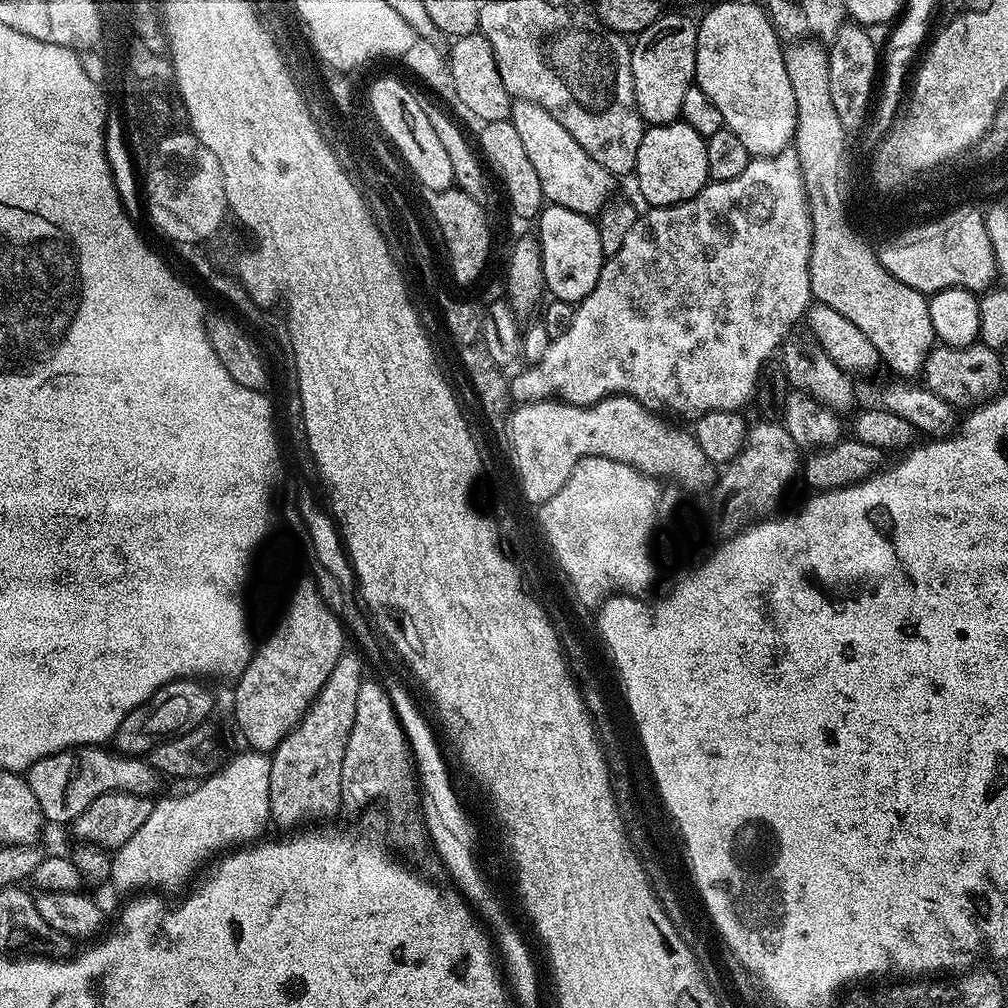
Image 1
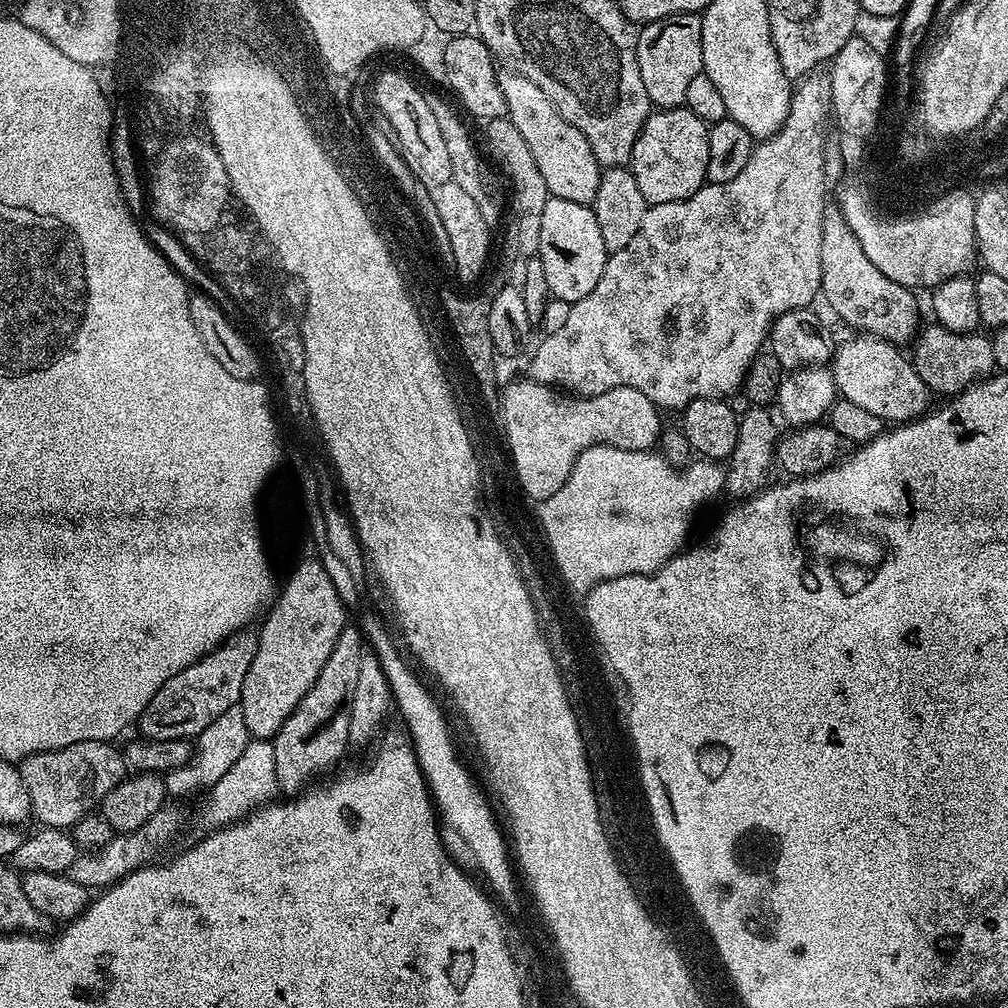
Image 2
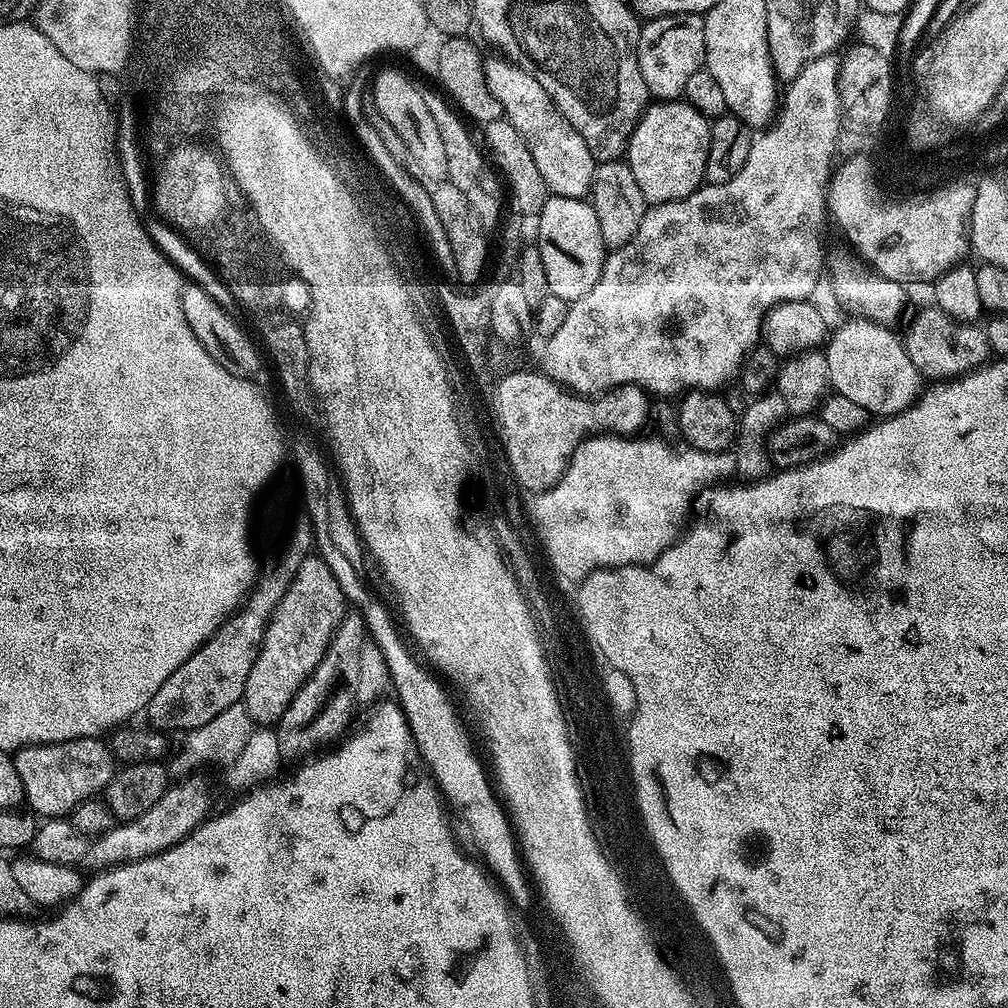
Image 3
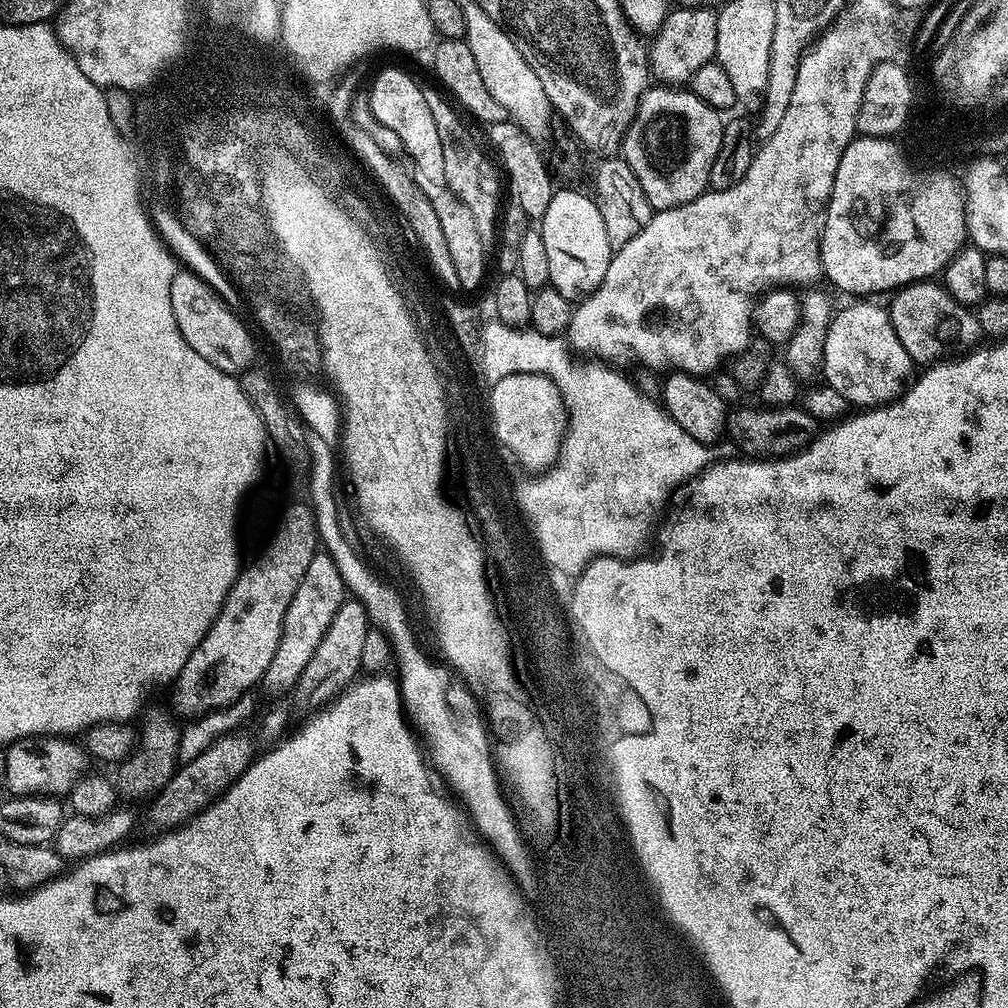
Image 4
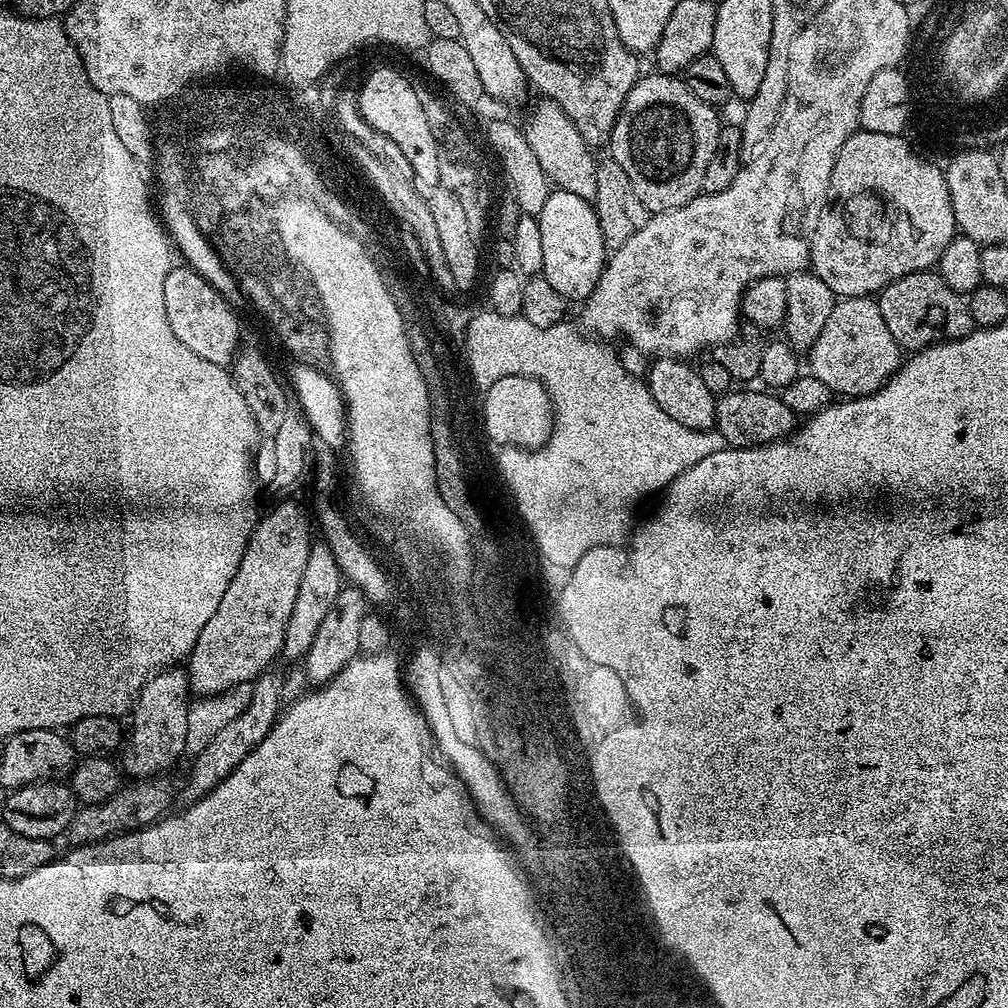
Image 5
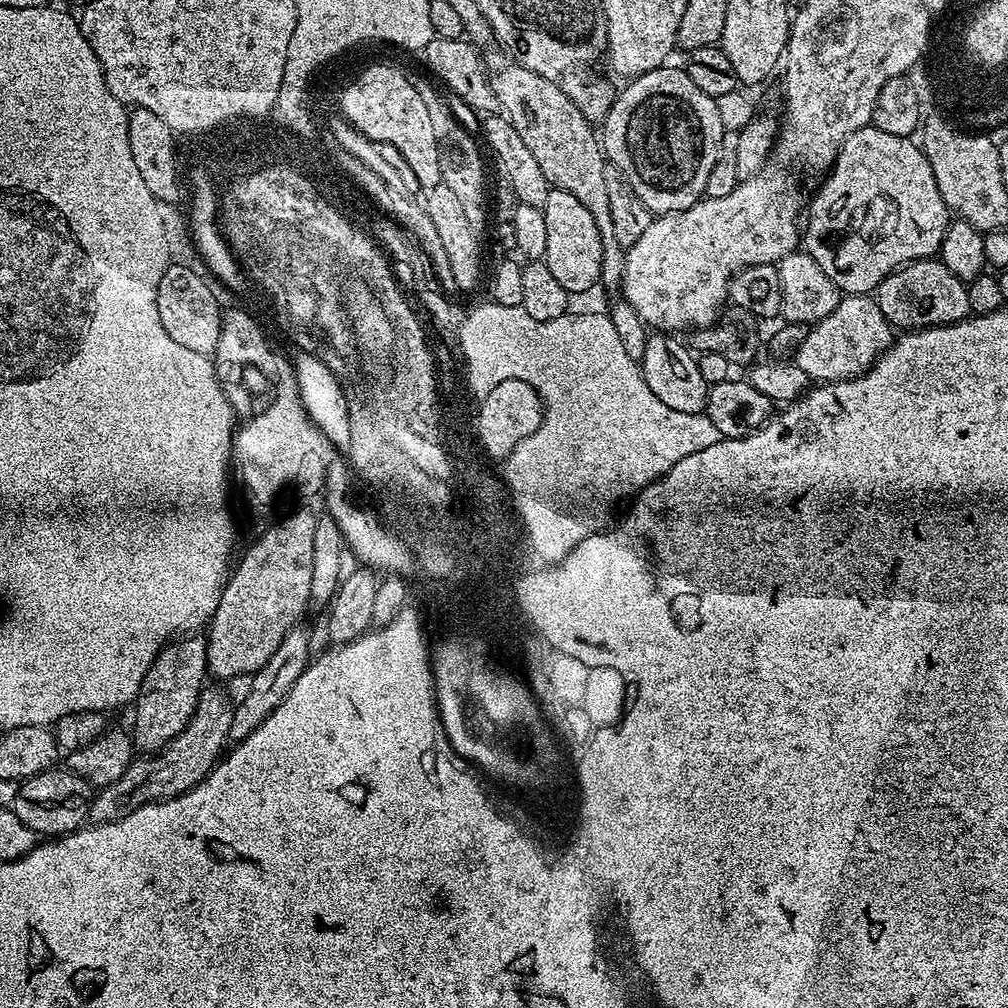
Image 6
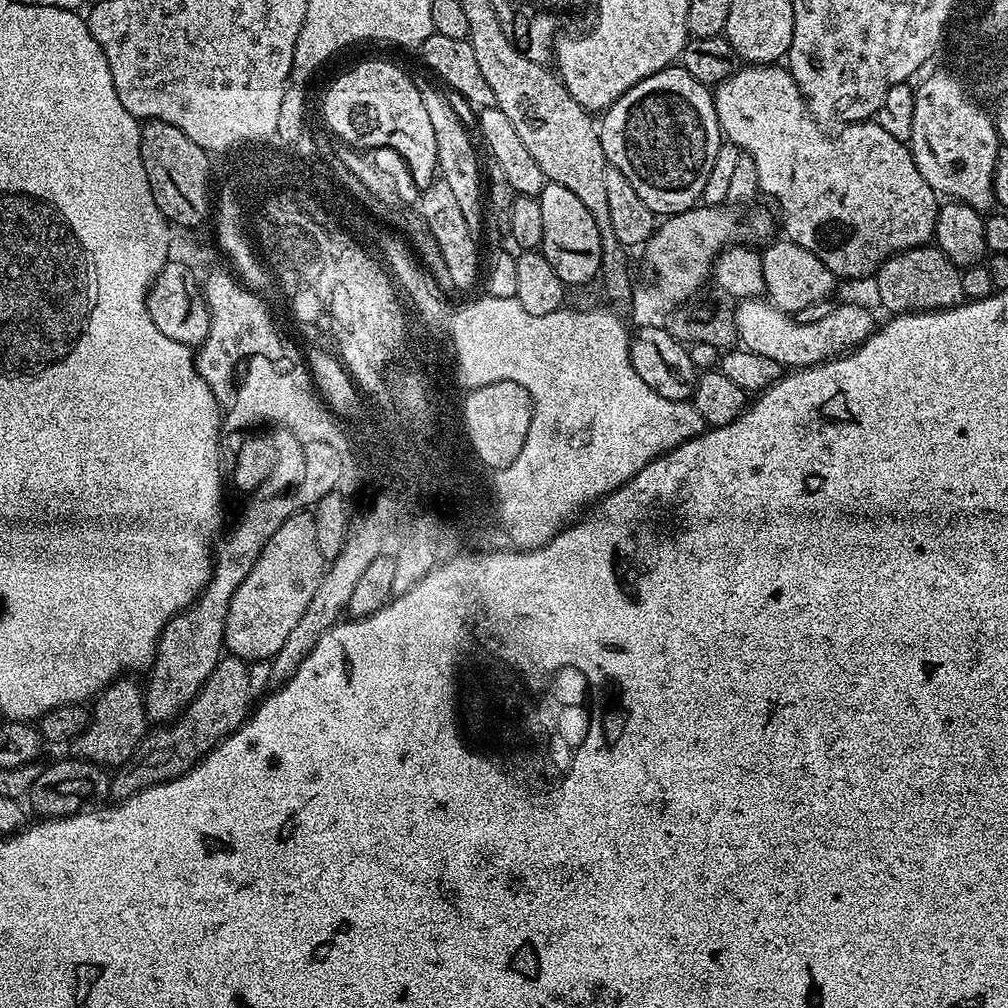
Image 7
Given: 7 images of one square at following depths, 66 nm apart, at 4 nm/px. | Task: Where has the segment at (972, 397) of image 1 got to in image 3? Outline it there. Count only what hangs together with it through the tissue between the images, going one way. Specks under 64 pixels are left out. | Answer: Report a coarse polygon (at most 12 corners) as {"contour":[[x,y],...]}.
{"contour":[[924,308],[903,333],[910,362],[947,382],[989,359],[983,327]]}

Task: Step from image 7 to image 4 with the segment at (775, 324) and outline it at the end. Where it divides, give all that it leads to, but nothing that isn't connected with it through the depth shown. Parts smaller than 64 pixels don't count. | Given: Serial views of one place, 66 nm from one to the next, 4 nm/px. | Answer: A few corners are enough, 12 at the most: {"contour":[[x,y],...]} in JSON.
{"contour":[[888,308],[833,315],[822,376],[849,405],[892,403],[914,372]]}

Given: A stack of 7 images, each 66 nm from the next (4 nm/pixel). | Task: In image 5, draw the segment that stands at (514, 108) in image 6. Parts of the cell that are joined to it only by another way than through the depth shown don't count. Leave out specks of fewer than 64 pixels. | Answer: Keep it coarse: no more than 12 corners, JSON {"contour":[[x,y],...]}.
{"contour":[[553,102],[523,125],[549,185],[592,202],[597,157]]}

